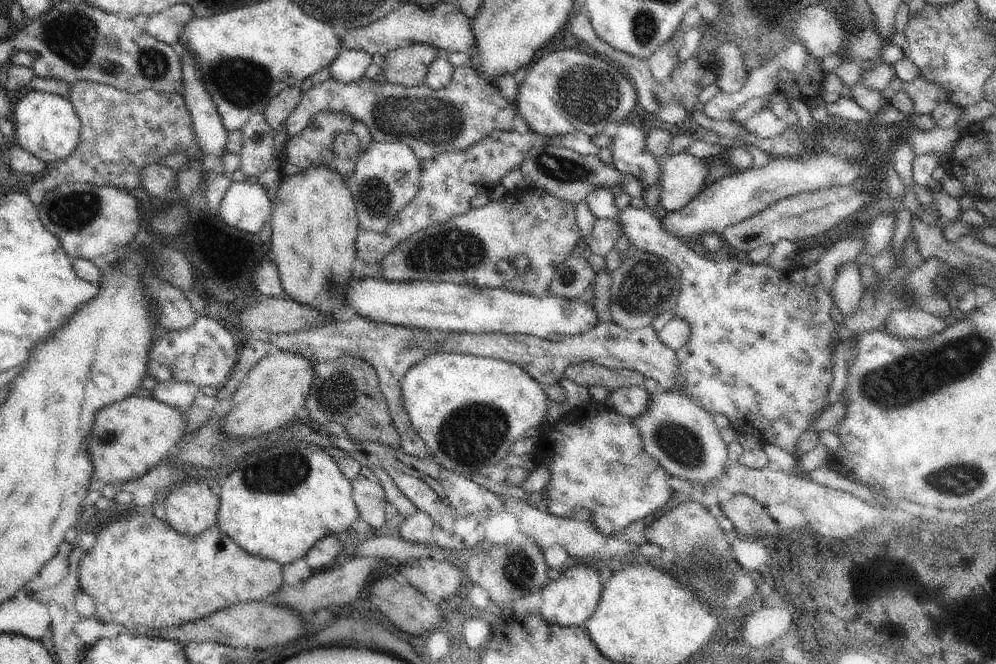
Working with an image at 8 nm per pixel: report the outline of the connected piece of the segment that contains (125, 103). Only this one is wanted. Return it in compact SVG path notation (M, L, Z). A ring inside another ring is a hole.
M80 81L70 86L67 99L80 117L79 143L68 158L48 163L48 174L26 190L37 206L48 193L72 183L116 187L128 192L136 190L143 185L145 167L160 164L164 156L188 153L198 147L193 118L180 92L146 89L129 93L94 81Z

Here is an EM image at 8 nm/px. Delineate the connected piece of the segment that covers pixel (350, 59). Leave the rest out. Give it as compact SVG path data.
M343 50L331 62L330 74L332 78L342 82L352 82L364 76L368 66L374 63L372 55L366 51Z

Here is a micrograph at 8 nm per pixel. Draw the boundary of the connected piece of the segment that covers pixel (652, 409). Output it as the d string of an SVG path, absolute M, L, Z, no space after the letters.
M666 389L649 394L648 406L640 416L631 418L632 424L637 428L640 438L643 441L643 449L657 463L664 468L668 475L699 483L700 488L705 491L709 480L721 477L731 463L727 459L727 444L720 436L720 431L714 424L712 417L688 395L681 393L678 389Z

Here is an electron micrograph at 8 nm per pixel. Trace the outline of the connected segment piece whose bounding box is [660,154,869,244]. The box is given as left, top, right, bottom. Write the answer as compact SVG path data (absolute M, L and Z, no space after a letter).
M819 154L809 158L787 158L776 156L762 162L756 167L738 176L724 176L716 179L703 194L682 210L667 215L660 220L661 228L680 239L683 243L693 243L696 234L722 233L726 226L736 224L750 217L756 216L770 205L802 193L829 188L842 187L852 180L869 173L855 161L834 157L829 154Z

